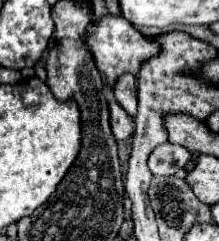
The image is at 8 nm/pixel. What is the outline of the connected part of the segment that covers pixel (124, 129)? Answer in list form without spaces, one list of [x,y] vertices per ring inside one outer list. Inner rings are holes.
[[[111,102],[109,104],[111,108],[111,128],[113,128],[113,134],[117,140],[131,140],[135,136],[135,120],[133,116],[129,116],[117,102]]]

